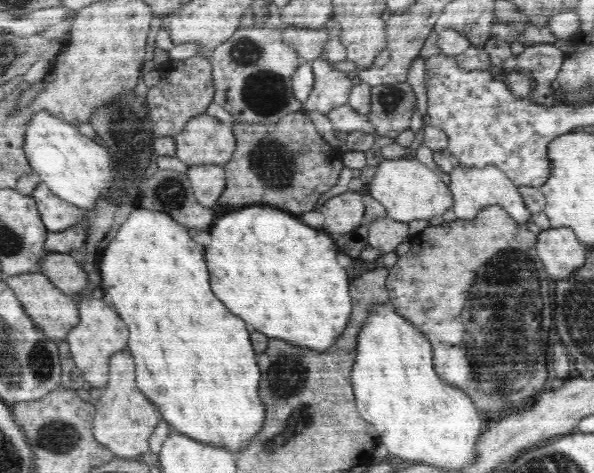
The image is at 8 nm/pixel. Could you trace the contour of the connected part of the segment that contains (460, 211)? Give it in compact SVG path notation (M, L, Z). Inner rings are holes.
M458 166L449 172L452 196L454 196L454 213L458 219L471 221L479 212L492 206L502 207L516 222L527 224L531 222L530 212L525 205L523 196L507 174L498 167L465 167Z

